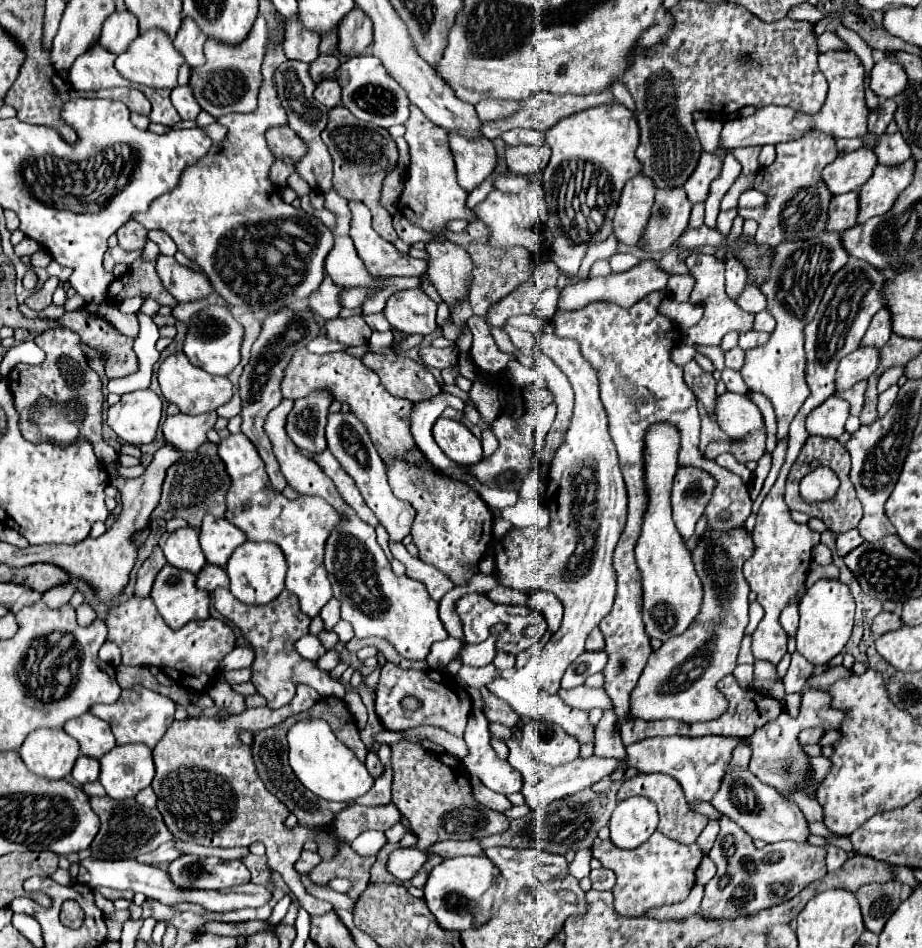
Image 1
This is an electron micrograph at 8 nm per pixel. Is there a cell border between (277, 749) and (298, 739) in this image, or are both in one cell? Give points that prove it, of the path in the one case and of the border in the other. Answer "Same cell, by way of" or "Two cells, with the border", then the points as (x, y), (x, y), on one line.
Two cells, with the border (302, 720), (295, 723), (287, 735), (289, 765), (291, 765), (293, 773), (304, 785), (304, 788), (307, 788), (317, 797), (345, 804)

